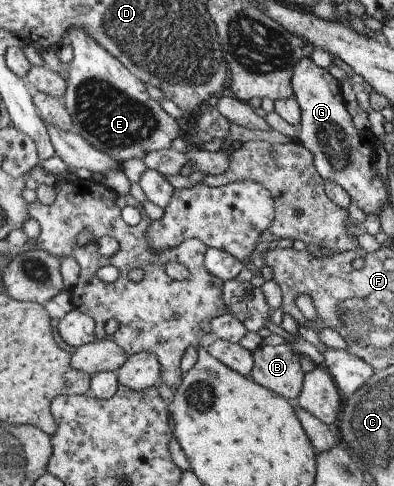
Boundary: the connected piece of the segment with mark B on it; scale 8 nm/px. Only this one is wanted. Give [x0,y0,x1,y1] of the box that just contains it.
[249,343,304,402]

